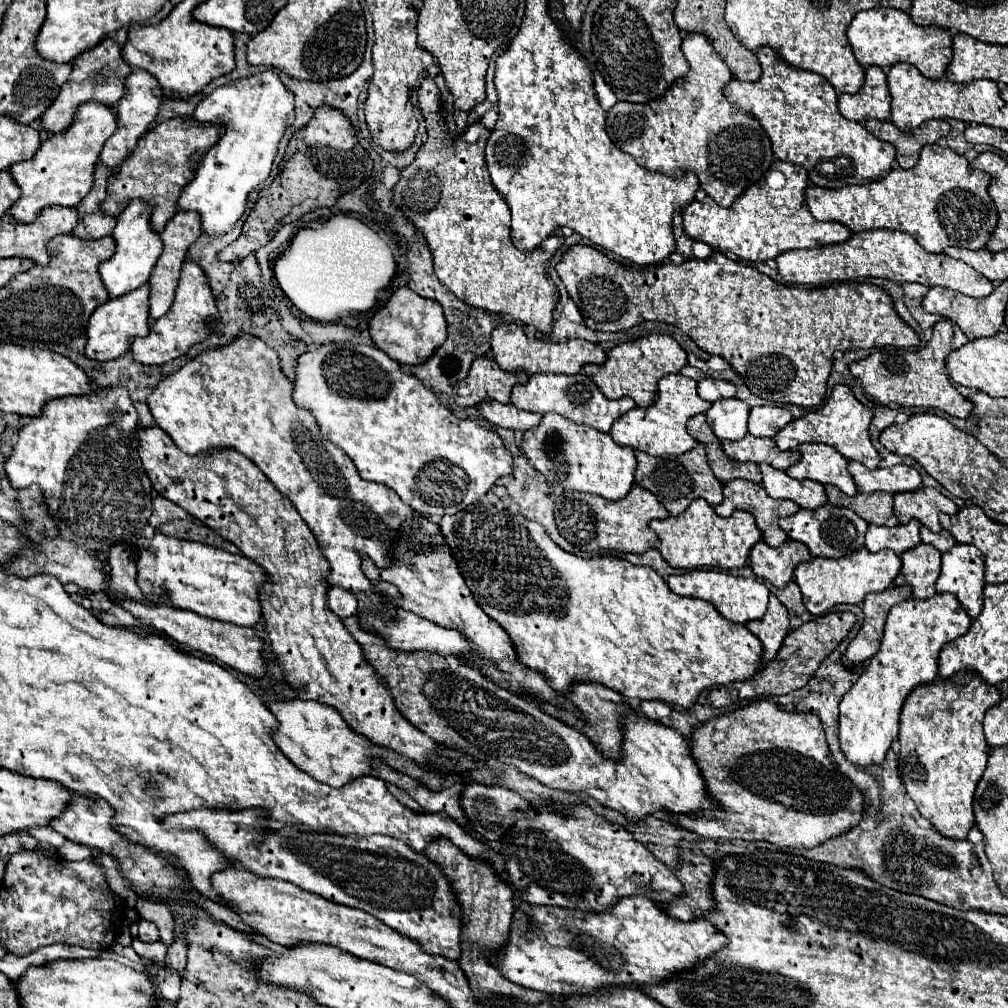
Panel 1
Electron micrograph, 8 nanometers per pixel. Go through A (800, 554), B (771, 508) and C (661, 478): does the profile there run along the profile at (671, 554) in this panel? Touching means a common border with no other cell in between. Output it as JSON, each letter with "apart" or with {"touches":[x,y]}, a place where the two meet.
{"A":{"touches":[751,550]},"B":{"touches":[747,511]},"C":{"touches":[691,502]}}

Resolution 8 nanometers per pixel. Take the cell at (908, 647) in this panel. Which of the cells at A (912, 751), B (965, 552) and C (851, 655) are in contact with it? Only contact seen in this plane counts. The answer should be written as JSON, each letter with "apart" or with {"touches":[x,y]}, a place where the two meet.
{"A":{"touches":[905,701]},"B":{"touches":[957,601]},"C":{"touches":[883,629]}}

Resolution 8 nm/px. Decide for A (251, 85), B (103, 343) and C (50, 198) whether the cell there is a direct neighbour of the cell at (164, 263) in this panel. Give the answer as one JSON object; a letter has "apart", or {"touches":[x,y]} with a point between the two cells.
{"A":{"touches":[198,218]},"B":{"touches":[148,302]},"C":"apart"}

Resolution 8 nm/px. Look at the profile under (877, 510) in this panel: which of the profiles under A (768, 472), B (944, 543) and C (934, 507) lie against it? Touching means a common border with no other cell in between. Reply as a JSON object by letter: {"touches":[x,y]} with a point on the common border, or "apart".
{"A":{"touches":[825,493]},"B":"apart","C":{"touches":[893,509]}}

